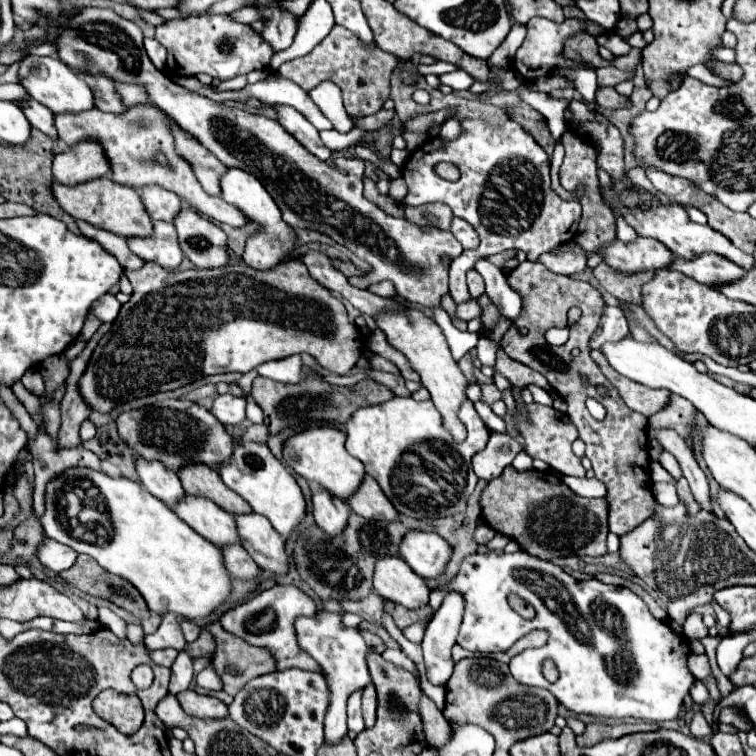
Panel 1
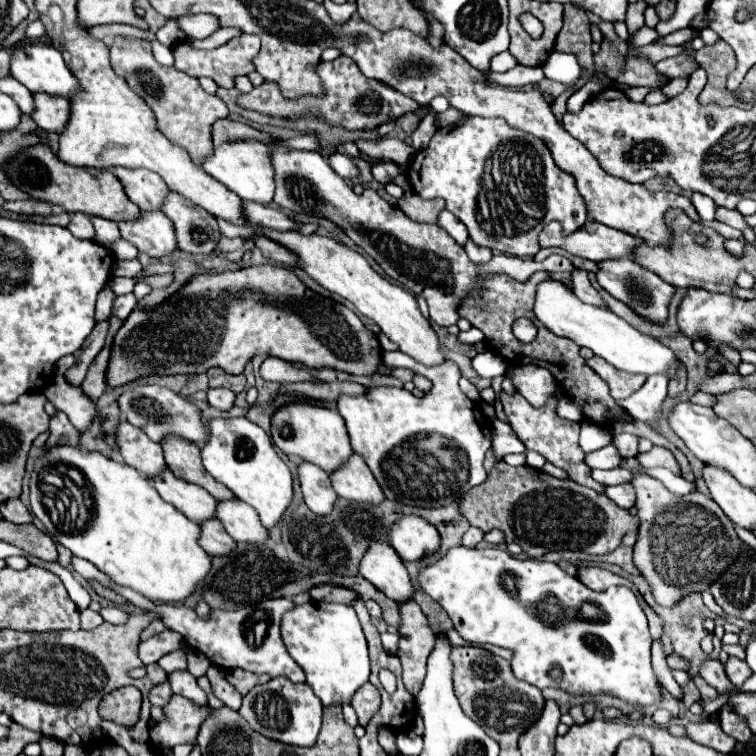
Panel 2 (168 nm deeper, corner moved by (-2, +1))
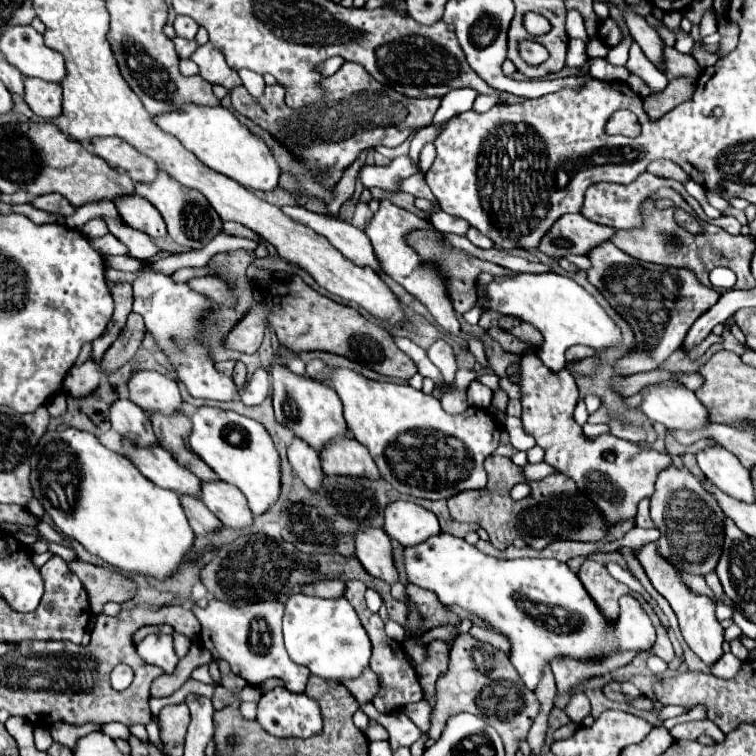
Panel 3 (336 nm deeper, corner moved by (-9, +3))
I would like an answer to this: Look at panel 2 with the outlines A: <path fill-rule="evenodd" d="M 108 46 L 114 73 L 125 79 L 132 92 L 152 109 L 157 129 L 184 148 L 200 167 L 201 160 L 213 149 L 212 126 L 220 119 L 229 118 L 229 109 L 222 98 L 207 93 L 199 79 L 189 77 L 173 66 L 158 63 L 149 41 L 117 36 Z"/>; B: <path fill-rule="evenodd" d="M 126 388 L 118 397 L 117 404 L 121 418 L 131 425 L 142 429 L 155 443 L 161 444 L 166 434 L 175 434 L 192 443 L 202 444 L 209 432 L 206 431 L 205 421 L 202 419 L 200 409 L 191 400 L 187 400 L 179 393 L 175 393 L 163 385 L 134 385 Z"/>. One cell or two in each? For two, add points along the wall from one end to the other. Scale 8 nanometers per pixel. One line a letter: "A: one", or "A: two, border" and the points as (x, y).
A: one
B: one

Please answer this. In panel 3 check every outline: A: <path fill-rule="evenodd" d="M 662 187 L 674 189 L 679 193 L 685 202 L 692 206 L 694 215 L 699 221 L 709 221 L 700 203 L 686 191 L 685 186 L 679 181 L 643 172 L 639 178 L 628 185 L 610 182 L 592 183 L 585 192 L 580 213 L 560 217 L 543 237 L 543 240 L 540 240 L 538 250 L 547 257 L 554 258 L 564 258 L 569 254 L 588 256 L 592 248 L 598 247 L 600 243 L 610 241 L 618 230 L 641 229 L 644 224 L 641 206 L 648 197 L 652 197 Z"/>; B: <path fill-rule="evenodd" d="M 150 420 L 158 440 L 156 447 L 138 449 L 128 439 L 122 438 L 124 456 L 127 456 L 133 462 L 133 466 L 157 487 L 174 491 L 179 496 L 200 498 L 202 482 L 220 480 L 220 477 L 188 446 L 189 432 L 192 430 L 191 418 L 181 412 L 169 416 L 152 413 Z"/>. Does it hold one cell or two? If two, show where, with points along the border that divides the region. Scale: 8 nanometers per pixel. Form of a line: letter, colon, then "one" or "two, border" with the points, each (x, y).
A: two, border (580, 211), (590, 220), (613, 226), (617, 230)
B: two, border (158, 444), (182, 466), (190, 470), (201, 482)

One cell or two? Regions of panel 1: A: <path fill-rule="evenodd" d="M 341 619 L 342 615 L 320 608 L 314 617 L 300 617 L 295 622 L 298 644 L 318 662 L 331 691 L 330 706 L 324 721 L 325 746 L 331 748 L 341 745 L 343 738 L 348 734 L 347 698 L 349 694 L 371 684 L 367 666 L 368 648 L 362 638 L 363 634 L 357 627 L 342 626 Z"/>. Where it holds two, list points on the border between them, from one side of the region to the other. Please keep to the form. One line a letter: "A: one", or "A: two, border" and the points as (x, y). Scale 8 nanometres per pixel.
A: one

